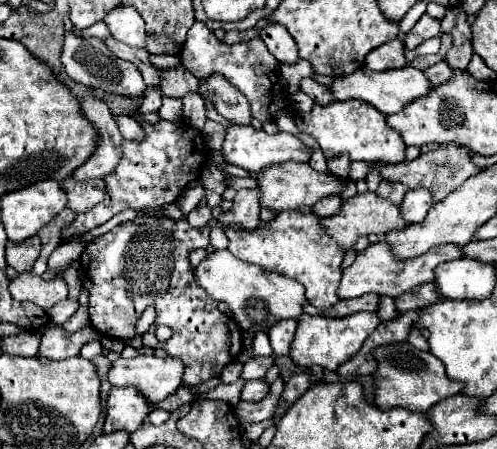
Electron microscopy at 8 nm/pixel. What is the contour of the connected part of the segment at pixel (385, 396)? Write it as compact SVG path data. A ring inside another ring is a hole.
M409 342L389 344L383 348L377 348L375 358L379 362L377 368L377 388L375 388L375 404L383 410L387 408L405 408L405 410L417 410L427 412L435 404L439 404L445 398L451 398L463 390L461 382L455 382L447 376L445 366L439 358L435 358L431 352L423 352L413 348Z

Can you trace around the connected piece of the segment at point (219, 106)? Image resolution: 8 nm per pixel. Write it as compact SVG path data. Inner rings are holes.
M209 76L207 78L209 96L215 104L215 110L233 124L251 124L251 110L247 98L241 92L235 92L223 76Z

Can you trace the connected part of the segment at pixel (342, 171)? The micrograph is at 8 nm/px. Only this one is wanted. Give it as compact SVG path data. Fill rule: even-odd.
M333 156L333 158L327 158L327 166L337 176L347 176L351 160L349 160L349 156Z

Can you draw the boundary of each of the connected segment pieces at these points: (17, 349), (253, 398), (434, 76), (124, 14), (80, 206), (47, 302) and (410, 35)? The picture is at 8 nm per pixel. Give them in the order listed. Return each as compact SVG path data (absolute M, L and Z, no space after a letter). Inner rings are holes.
M21 332L17 336L3 338L3 352L11 356L35 356L39 348L41 334L37 332Z
M249 380L241 390L243 402L259 402L269 394L269 386L265 380Z
M437 62L435 66L427 68L427 78L431 80L431 84L439 86L439 84L445 84L447 80L451 80L453 72L455 72L455 70L453 70L447 62Z
M131 6L115 8L113 12L109 12L105 16L105 24L109 26L115 40L125 42L127 46L145 48L147 32L145 32L143 18L135 12L135 8L131 8Z
M67 178L63 182L63 190L67 192L67 206L75 212L87 212L105 200L107 188L103 180L91 180L91 184L75 184L75 180Z
M23 272L11 280L9 292L15 300L19 302L29 300L47 312L51 306L67 298L67 284L63 278L43 280L33 272Z
M423 14L419 18L419 22L407 32L407 36L405 36L405 50L415 50L423 40L429 40L429 38L435 38L435 36L437 38L443 36L439 20L431 18L429 14Z

